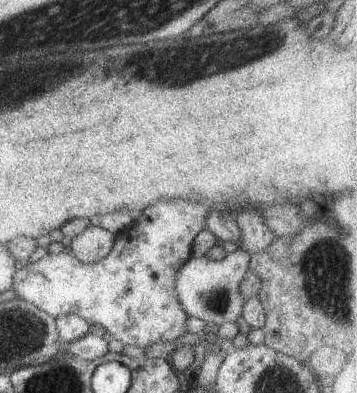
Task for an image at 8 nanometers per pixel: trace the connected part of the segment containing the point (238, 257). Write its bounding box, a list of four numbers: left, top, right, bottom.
[176,248,251,328]

